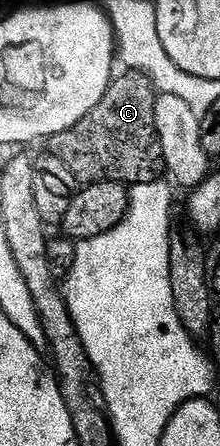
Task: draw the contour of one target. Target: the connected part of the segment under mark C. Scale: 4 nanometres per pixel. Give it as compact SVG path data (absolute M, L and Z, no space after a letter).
M125 71L114 76L109 90L67 131L48 138L48 152L75 175L78 186L84 187L114 181L126 187L158 180L163 173L161 148L153 123L155 90L141 73Z

